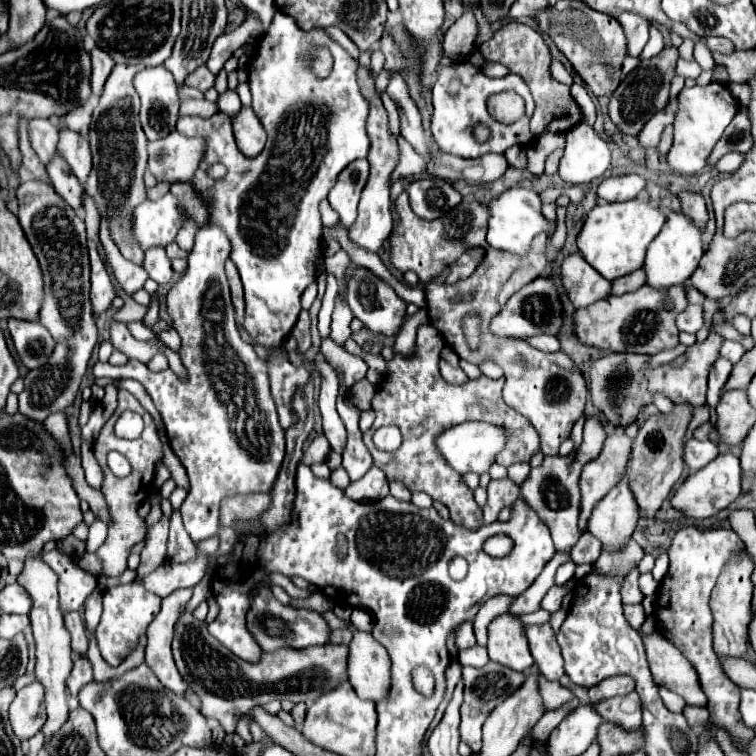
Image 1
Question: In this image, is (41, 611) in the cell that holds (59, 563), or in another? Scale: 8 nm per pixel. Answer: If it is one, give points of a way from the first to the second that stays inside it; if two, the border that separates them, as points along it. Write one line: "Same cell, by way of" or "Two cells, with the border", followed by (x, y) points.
Two cells, with the border (43, 554), (43, 560), (50, 566), (50, 569), (52, 569), (52, 571), (54, 571), (54, 573), (57, 575), (59, 604), (60, 609), (64, 613)

